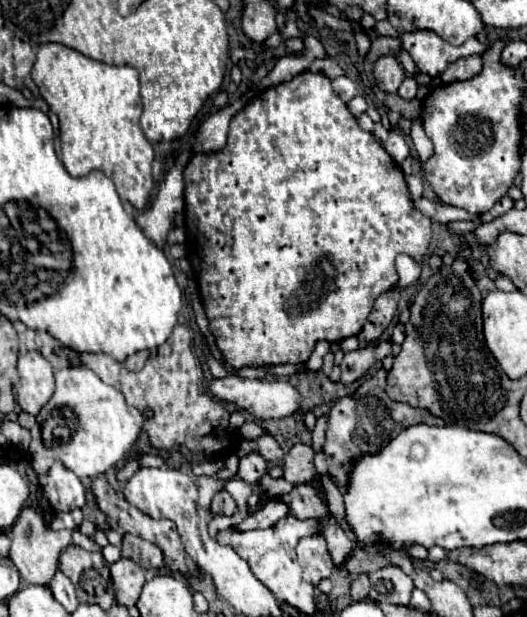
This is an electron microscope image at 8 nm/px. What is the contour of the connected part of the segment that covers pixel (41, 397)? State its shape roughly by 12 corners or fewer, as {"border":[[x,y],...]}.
{"border":[[41,353],[19,357],[17,403],[37,415],[55,391]]}

